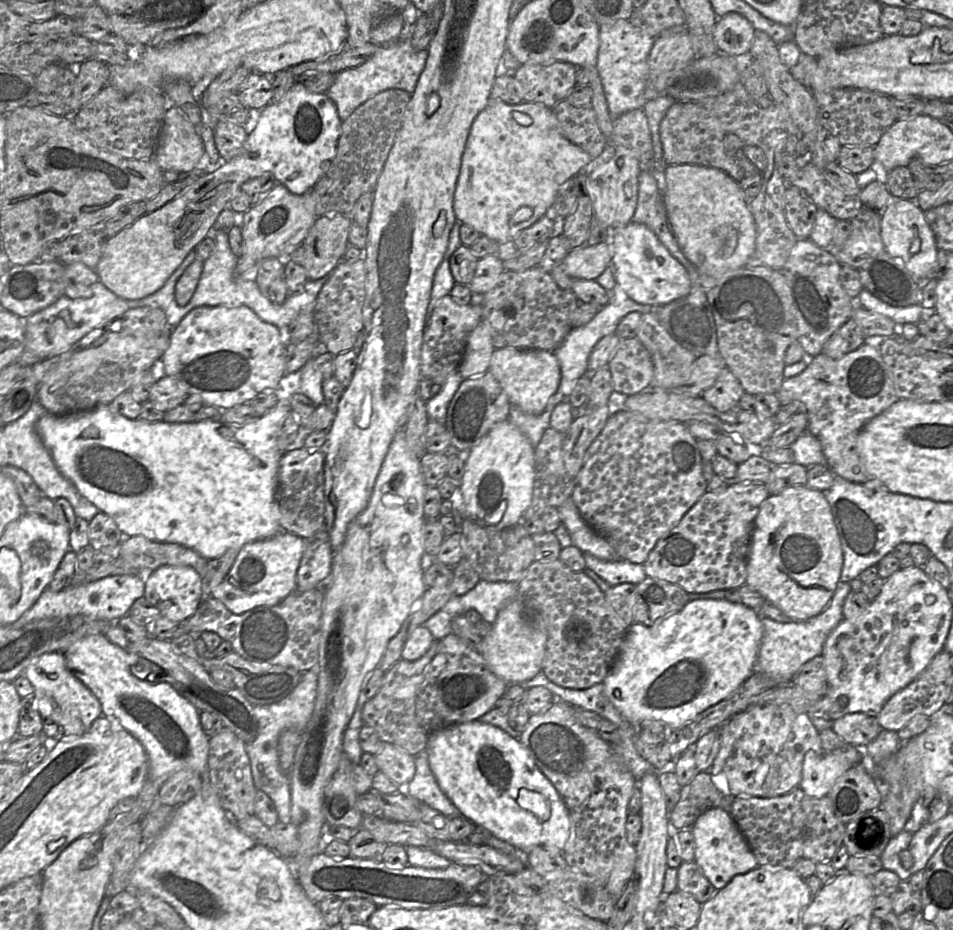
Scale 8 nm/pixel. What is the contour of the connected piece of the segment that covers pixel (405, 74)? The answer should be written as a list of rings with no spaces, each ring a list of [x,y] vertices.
[[[405,23],[402,37],[390,44],[378,46],[375,54],[362,65],[345,69],[335,76],[326,94],[334,102],[339,118],[346,120],[355,109],[368,99],[388,89],[401,89],[412,94],[425,67],[428,50],[417,50],[411,43],[411,28]]]

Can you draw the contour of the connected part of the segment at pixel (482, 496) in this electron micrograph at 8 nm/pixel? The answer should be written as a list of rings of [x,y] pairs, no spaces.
[[[508,420],[498,423],[465,455],[465,472],[459,486],[461,515],[490,529],[506,529],[522,523],[523,513],[532,502],[535,481],[535,448]]]

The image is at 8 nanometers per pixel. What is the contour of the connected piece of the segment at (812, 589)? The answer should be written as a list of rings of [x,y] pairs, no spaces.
[[[805,486],[770,495],[754,521],[746,584],[795,622],[819,615],[840,581],[843,548],[831,507],[822,491]]]

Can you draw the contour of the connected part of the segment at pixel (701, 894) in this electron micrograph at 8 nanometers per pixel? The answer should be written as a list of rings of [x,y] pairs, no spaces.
[[[694,861],[682,862],[677,872],[677,891],[692,895],[701,904],[718,891]]]

